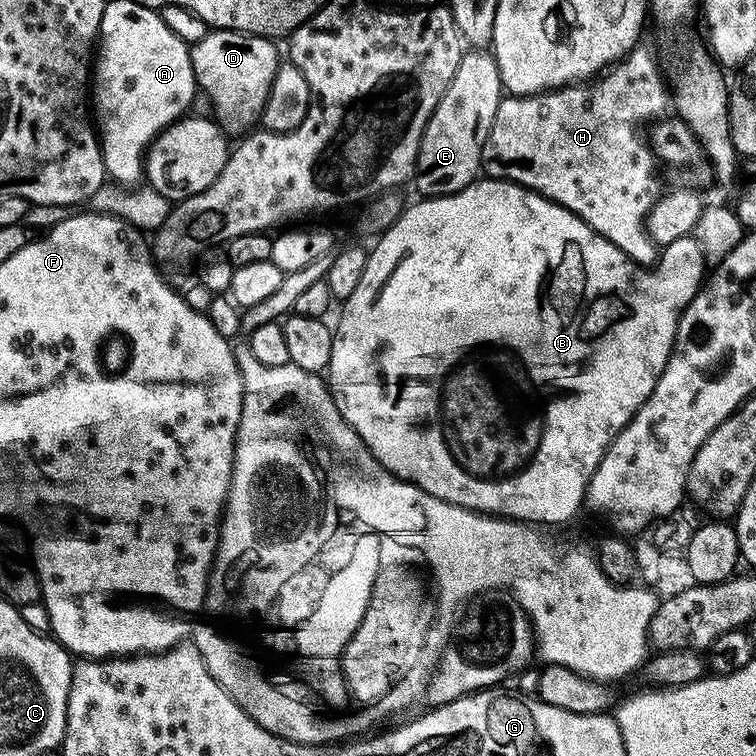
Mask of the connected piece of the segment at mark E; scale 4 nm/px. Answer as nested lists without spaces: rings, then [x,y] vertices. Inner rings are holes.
[[[468,50],[461,55],[458,70],[438,102],[422,142],[418,146],[414,185],[421,197],[449,196],[481,175],[482,146],[494,126],[494,114],[502,99],[502,85],[496,60],[488,50]]]

